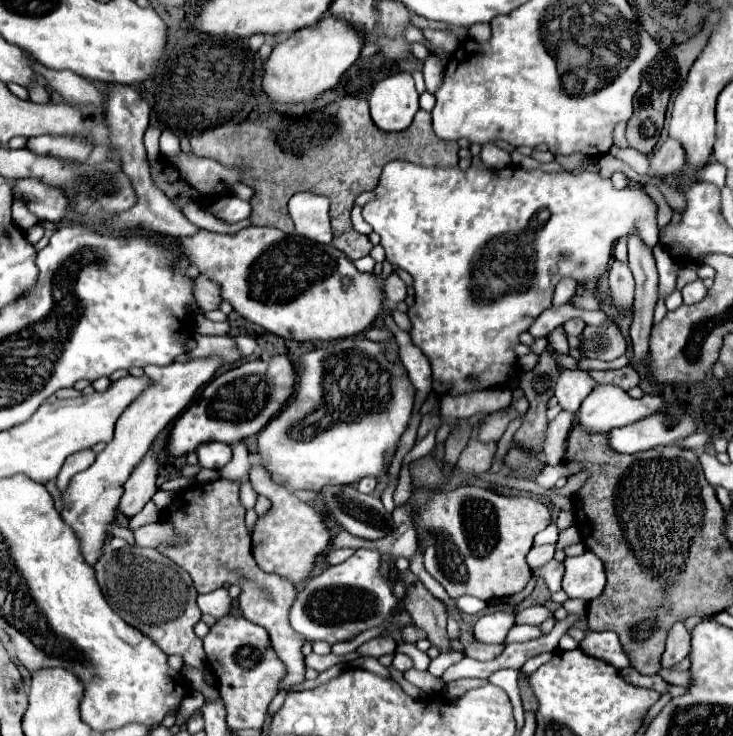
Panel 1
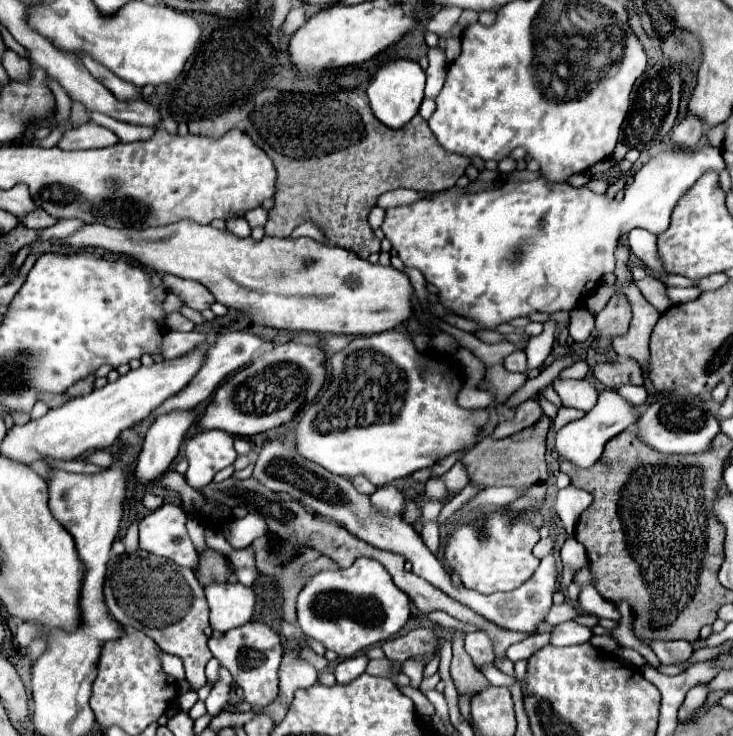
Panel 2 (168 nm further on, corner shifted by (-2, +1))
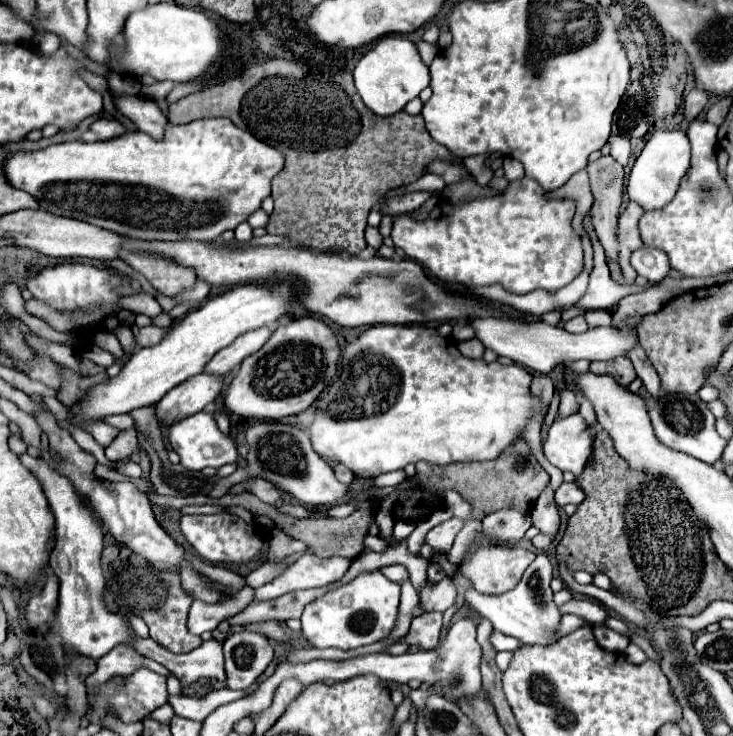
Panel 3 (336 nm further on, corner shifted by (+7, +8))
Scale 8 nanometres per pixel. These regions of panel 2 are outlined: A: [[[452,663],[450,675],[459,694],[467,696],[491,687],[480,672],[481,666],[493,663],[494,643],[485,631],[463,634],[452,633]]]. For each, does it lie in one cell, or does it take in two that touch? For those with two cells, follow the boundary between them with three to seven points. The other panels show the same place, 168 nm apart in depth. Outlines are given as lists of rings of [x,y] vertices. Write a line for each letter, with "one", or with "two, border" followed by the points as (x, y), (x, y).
A: two, border (465, 635), (464, 649), (479, 669)

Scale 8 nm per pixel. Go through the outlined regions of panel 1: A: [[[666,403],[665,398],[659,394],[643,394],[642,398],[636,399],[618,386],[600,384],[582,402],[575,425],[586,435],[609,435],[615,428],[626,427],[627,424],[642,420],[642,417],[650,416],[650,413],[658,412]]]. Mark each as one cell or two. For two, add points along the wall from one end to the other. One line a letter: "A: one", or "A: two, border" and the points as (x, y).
A: one

